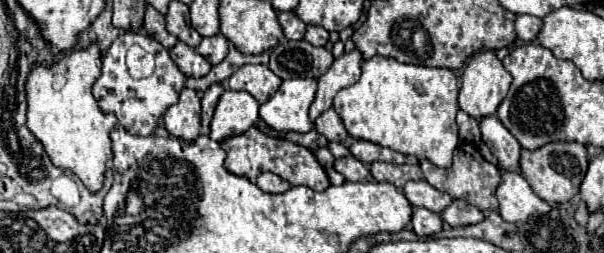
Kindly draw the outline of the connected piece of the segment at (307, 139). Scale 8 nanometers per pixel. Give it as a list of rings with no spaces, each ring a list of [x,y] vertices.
[[[311,130],[311,132],[305,132],[305,134],[299,134],[299,132],[287,132],[285,134],[285,138],[287,140],[291,140],[291,142],[295,142],[295,144],[301,144],[301,146],[305,146],[305,148],[309,148],[311,152],[315,152],[319,146],[317,146],[317,132],[315,130]]]

